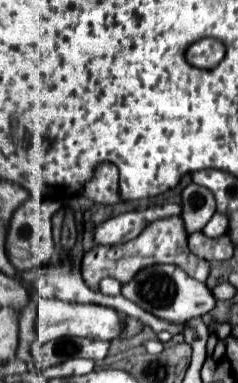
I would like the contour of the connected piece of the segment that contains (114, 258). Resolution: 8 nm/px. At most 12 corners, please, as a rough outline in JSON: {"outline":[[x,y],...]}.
{"outline":[[179,216],[149,224],[135,240],[83,256],[89,288],[125,282],[149,264],[179,264],[205,282],[209,262],[187,246]]}

